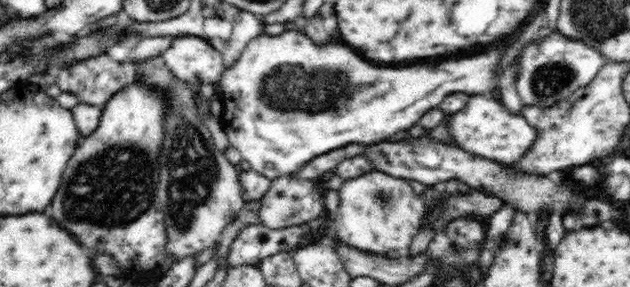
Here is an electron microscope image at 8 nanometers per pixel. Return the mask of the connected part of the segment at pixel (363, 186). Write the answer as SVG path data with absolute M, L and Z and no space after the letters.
M376 170L345 181L339 189L339 199L338 209L332 215L338 240L379 256L405 254L426 215L423 197L415 194L407 179Z

